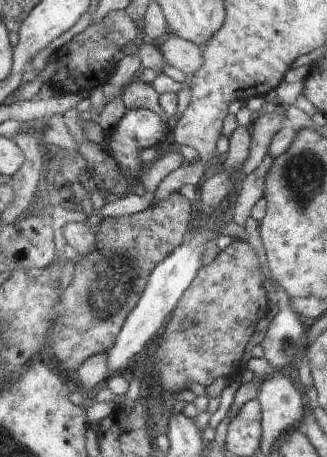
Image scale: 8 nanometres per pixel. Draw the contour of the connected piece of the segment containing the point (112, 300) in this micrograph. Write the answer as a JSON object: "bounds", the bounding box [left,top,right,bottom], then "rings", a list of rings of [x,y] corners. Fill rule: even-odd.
{"bounds":[48,192,192,371],"rings":[[[176,192],[169,199],[160,201],[142,212],[120,218],[102,219],[99,226],[94,229],[97,235],[95,249],[86,256],[75,257],[73,280],[62,291],[60,316],[48,336],[48,345],[51,346],[55,359],[66,371],[76,371],[91,356],[105,354],[114,346],[117,334],[122,330],[128,313],[137,305],[155,266],[184,243],[185,231],[192,222],[191,218],[191,201],[180,192]]]}

